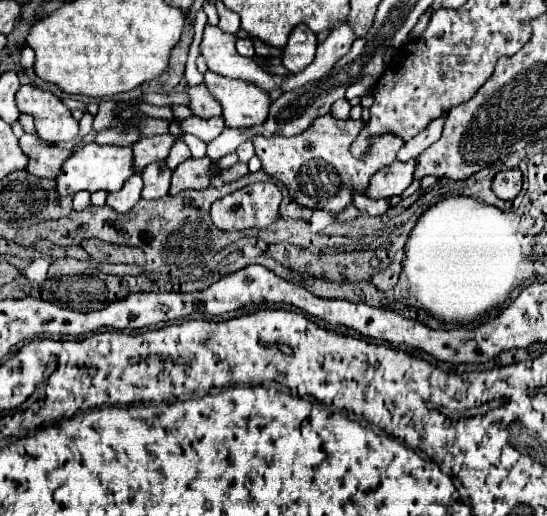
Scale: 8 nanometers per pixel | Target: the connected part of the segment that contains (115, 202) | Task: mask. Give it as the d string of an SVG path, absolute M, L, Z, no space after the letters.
M136 173L132 175L132 179L128 179L128 183L124 183L120 191L108 193L106 205L112 207L114 211L128 213L140 201L140 191L142 191L142 177Z

